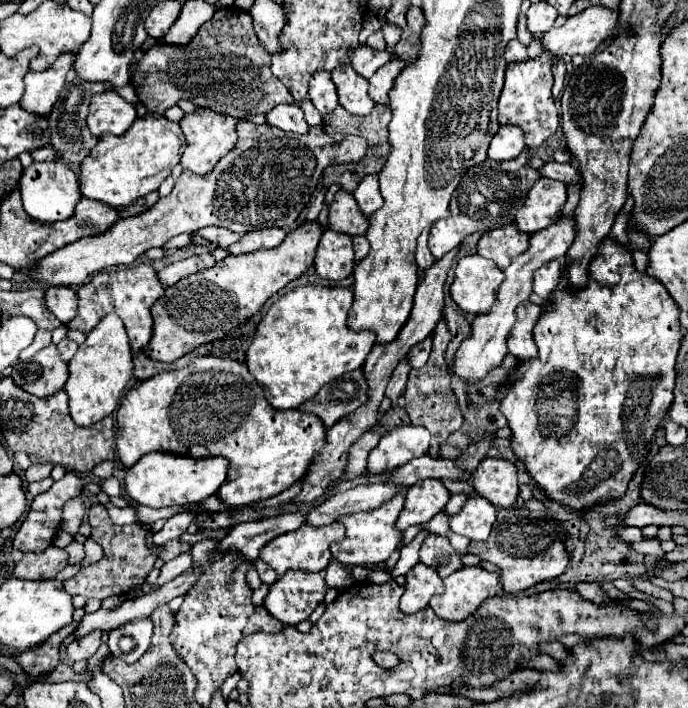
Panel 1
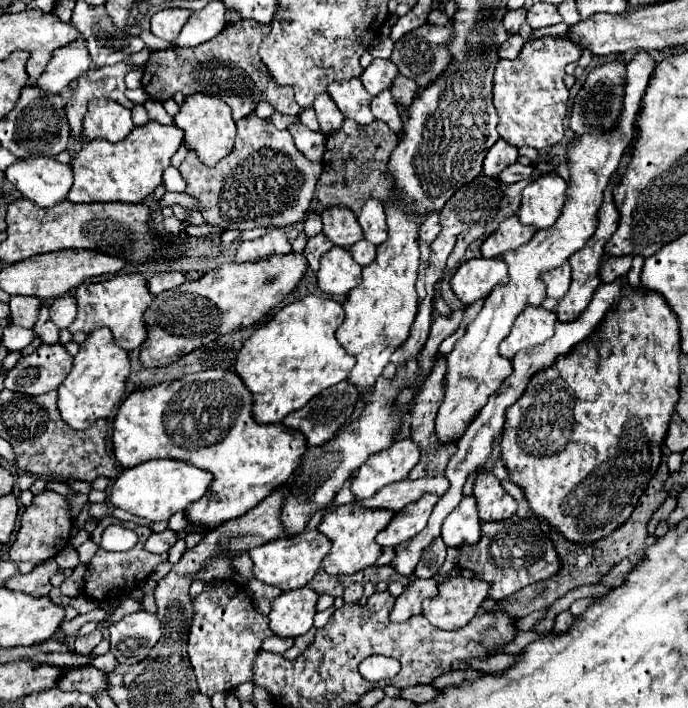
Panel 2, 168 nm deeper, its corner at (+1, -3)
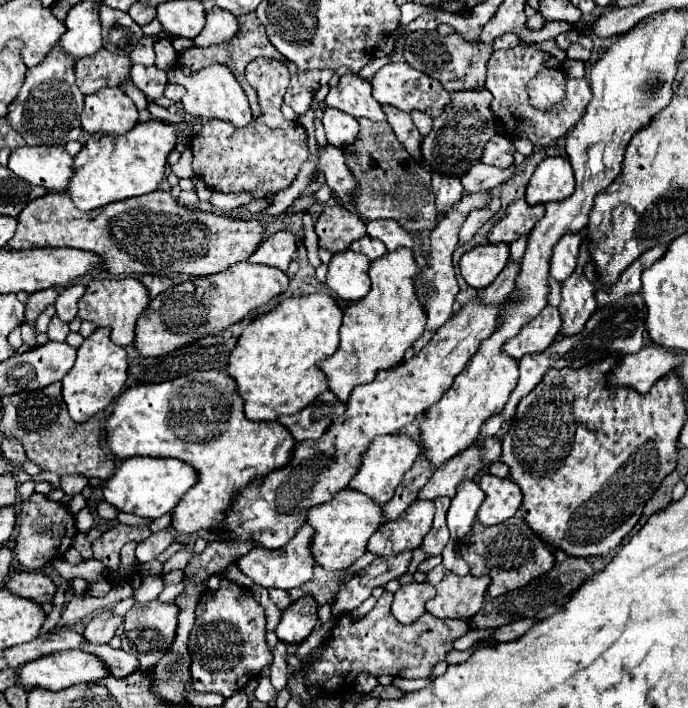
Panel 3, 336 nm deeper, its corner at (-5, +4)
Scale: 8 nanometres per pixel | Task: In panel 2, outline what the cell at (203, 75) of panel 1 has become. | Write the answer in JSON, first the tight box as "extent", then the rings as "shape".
{"extent":[141,20,301,120],"shape":[[[241,20],[227,24],[223,34],[217,34],[209,42],[195,48],[167,48],[151,52],[145,68],[141,88],[149,98],[165,102],[175,92],[189,94],[211,94],[219,96],[231,110],[233,118],[239,120],[255,110],[257,102],[269,102],[281,114],[299,114],[301,108],[293,102],[293,90],[289,86],[277,86],[259,58],[259,44],[267,36],[269,26],[259,26],[255,20]]]}

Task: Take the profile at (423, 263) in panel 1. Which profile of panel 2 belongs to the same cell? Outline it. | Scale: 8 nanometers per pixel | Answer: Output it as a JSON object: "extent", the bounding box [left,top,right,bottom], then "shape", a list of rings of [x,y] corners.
{"extent":[419,212,441,244],"shape":[[[439,212],[429,214],[429,218],[427,218],[427,220],[423,222],[423,226],[419,228],[419,238],[421,238],[423,242],[431,244],[431,242],[437,238],[439,230],[441,230],[441,226],[439,226]]]}

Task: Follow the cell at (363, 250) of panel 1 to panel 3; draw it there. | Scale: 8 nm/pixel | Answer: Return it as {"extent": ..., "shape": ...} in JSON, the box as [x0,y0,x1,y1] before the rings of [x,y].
{"extent":[349,235,387,261],"shape":[[[365,235],[365,237],[357,239],[357,241],[353,241],[349,249],[355,251],[355,253],[363,253],[363,255],[367,255],[371,261],[373,261],[373,259],[379,259],[381,255],[387,253],[385,245],[383,245],[381,241],[377,241],[377,239],[369,237],[369,235]]]}

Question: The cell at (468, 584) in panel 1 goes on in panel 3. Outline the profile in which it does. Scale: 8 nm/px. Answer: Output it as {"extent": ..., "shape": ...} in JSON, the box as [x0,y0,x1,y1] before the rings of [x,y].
{"extent":[425,573,487,619],"shape":[[[449,573],[435,587],[437,595],[425,603],[425,609],[439,619],[469,619],[481,609],[487,587],[485,577]]]}

